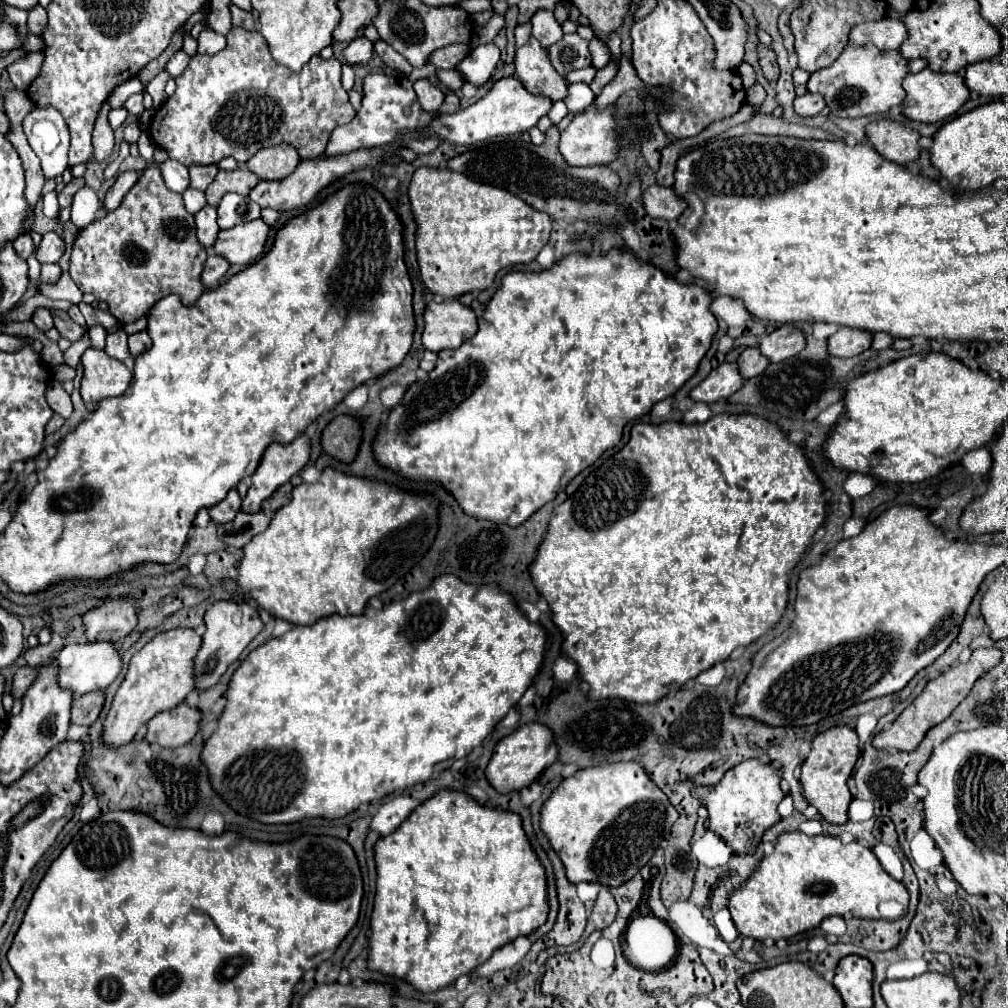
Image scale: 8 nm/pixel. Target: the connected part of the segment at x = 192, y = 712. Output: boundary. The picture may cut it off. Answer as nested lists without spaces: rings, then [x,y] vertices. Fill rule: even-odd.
[[[181,703],[169,711],[155,715],[147,723],[145,741],[151,745],[157,743],[167,749],[181,747],[189,743],[199,731],[199,719],[201,715],[195,707],[187,707],[185,703]]]

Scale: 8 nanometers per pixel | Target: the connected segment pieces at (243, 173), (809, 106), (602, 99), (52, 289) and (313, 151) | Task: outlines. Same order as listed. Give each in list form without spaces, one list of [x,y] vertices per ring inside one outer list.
[[[241,167],[241,169],[235,169],[235,171],[219,171],[215,181],[207,187],[205,195],[207,195],[207,203],[217,207],[219,205],[219,199],[233,191],[233,193],[239,193],[239,195],[249,195],[249,191],[259,183],[259,177],[253,175],[253,171]]]
[[[805,93],[793,101],[793,109],[801,117],[811,117],[811,115],[819,115],[825,109],[825,101],[821,95]]]
[[[623,54],[619,71],[602,92],[595,97],[593,104],[601,112],[608,105],[613,104],[625,91],[629,90],[642,91],[647,94],[654,92],[638,78],[631,62]]]
[[[63,273],[61,279],[55,285],[44,284],[41,282],[39,293],[51,297],[51,299],[67,299],[71,303],[79,303],[83,293],[77,289],[77,285],[73,283],[73,279],[69,277],[69,273]]]
[[[241,27],[229,31],[227,47],[223,51],[215,55],[193,55],[175,83],[177,89],[173,97],[169,97],[151,117],[149,135],[157,147],[167,151],[169,159],[177,159],[187,167],[213,165],[225,157],[235,157],[239,165],[245,165],[259,149],[279,143],[295,145],[301,159],[317,159],[325,153],[331,131],[355,117],[347,91],[341,87],[341,63],[335,57],[325,61],[315,55],[301,73],[293,73],[271,59],[261,33],[245,31]]]

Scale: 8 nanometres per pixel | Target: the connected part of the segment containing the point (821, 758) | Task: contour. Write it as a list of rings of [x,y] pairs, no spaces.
[[[837,725],[821,735],[817,735],[811,741],[811,751],[807,755],[807,759],[803,761],[801,767],[801,785],[803,785],[803,797],[817,807],[817,811],[821,813],[821,817],[833,825],[843,825],[847,823],[847,807],[853,799],[849,787],[847,787],[847,779],[853,773],[855,761],[859,759],[859,737],[855,733],[855,729],[847,727],[847,725]]]

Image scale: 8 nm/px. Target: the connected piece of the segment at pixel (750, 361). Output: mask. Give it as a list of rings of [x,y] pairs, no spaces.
[[[757,347],[743,349],[743,353],[737,359],[737,367],[739,367],[739,373],[743,375],[743,379],[751,379],[751,377],[763,373],[767,365],[769,365],[769,359]]]

